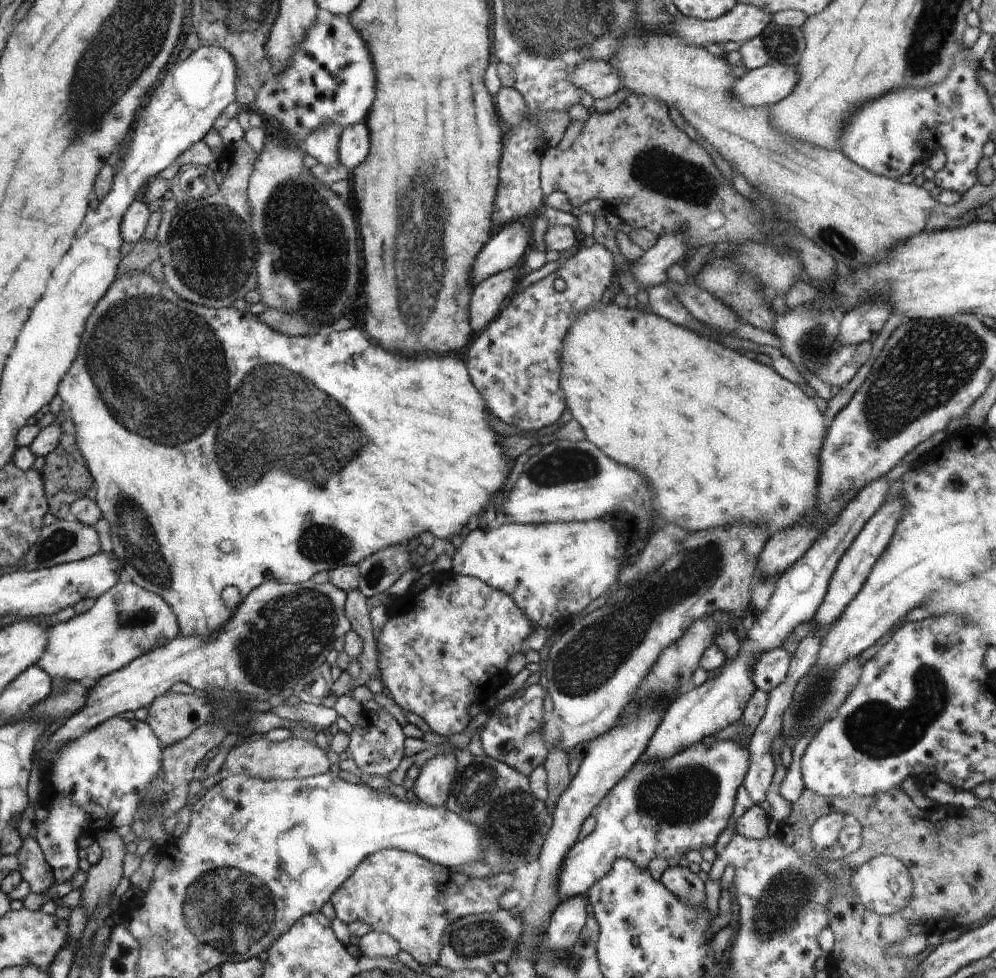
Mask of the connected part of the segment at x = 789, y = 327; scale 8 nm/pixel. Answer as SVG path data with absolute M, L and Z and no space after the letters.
M808 304L788 308L782 315L775 314L772 334L778 337L782 343L782 355L788 358L803 376L803 370L811 370L820 380L831 387L842 387L846 385L864 363L870 358L872 343L864 341L857 345L840 344L838 333L840 316L826 312L817 311Z

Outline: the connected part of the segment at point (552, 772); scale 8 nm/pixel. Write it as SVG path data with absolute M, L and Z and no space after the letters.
M559 748L550 749L543 765L547 772L549 794L545 805L550 810L554 810L560 795L568 788L573 779L568 771L568 753Z

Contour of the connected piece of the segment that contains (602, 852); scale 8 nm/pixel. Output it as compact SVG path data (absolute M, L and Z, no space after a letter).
M718 740L710 748L707 748L704 743L693 744L691 747L685 748L682 752L675 754L672 758L663 761L649 761L648 763L640 762L636 763L630 772L612 790L599 802L599 813L596 817L596 827L591 834L588 834L583 841L576 841L572 848L568 849L566 856L564 857L563 863L560 867L560 872L557 878L557 895L559 896L560 902L566 899L578 895L584 895L590 891L592 884L598 883L604 875L607 875L612 868L612 863L622 857L623 859L630 859L634 864L637 864L640 868L648 868L648 863L652 858L657 856L668 859L676 858L686 853L687 850L701 850L708 847L714 847L716 839L720 836L720 833L728 826L728 820L733 813L734 799L736 798L736 790L743 784L747 770L749 769L749 750L734 741L730 740Z

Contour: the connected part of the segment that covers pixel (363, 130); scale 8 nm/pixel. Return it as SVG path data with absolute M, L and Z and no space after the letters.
M365 121L344 127L339 140L339 162L352 172L368 156L370 144L369 128Z

